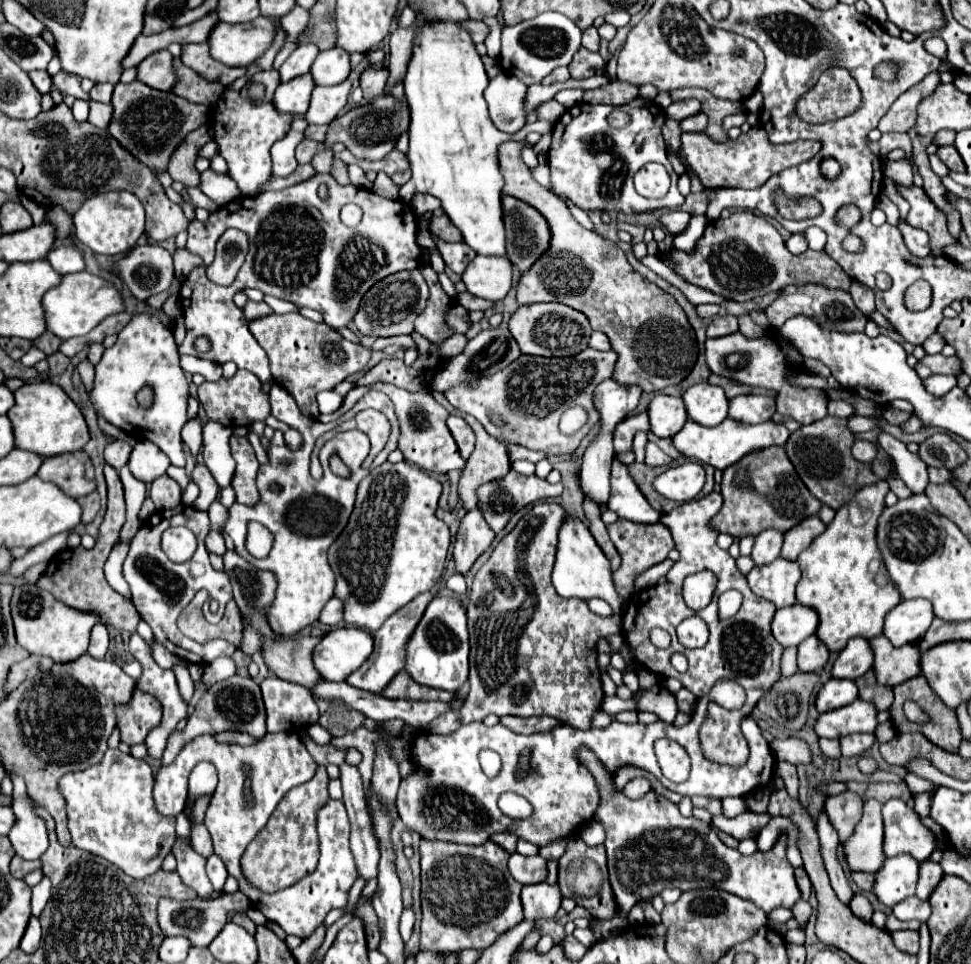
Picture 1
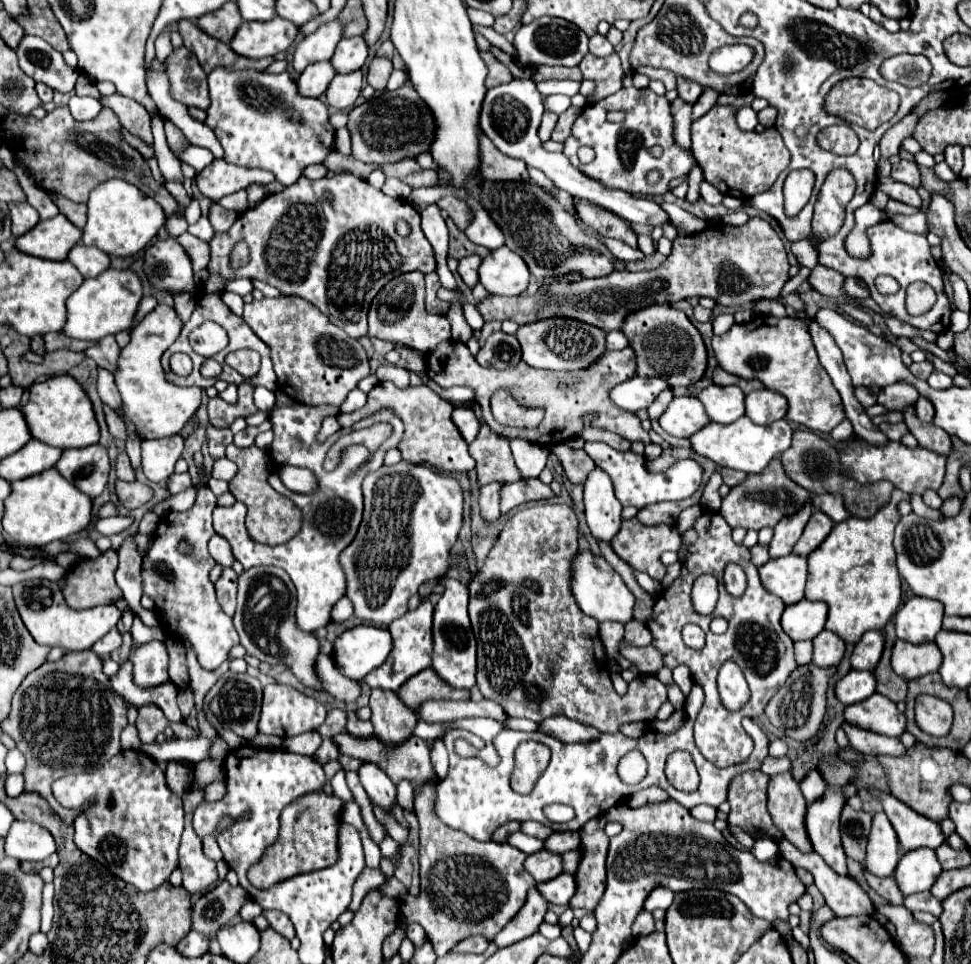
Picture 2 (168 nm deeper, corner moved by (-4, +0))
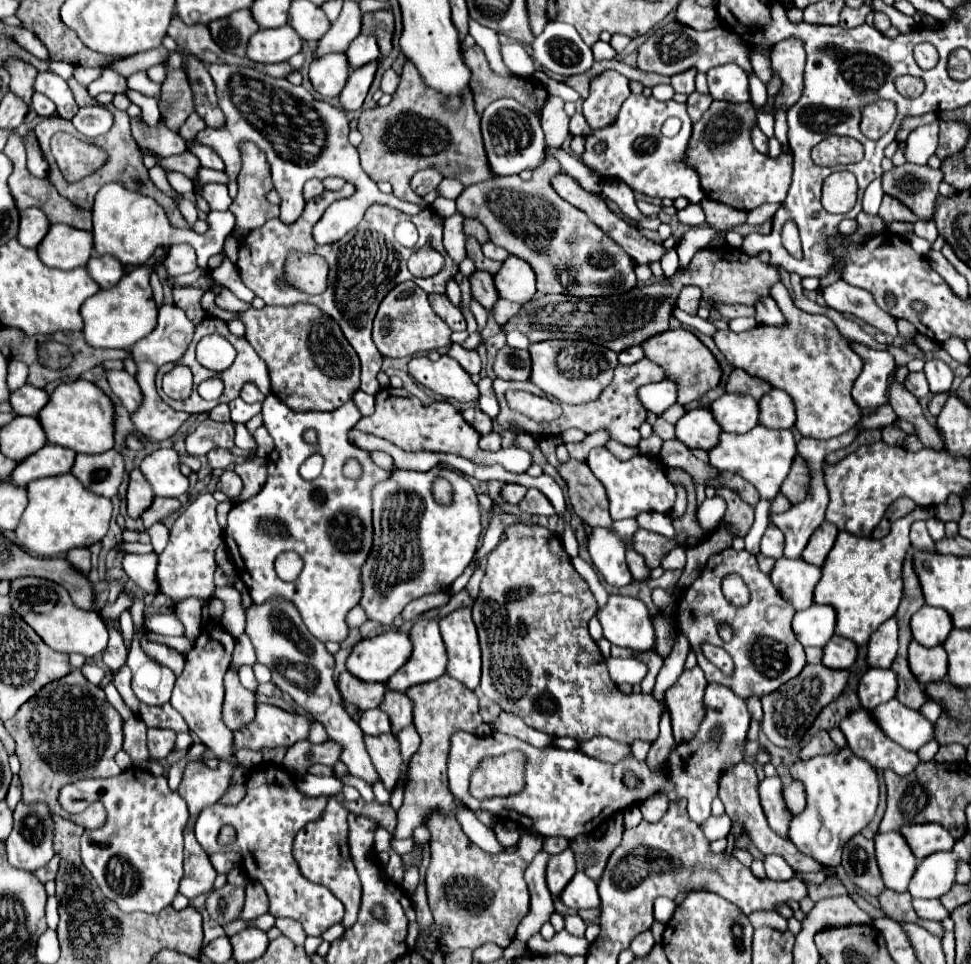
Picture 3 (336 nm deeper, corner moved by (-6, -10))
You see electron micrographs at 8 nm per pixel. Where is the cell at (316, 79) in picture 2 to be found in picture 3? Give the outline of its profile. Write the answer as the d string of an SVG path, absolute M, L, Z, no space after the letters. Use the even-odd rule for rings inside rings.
M331 53L315 59L309 69L311 83L315 91L323 97L337 97L349 77L349 61L345 53Z

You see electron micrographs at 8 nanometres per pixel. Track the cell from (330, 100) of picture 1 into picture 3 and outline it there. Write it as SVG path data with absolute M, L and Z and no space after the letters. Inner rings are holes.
M377 61L367 63L365 67L351 71L347 85L343 87L343 91L339 95L339 101L341 101L345 111L357 111L363 105L365 95L367 95L371 83L373 83L375 71L377 71Z

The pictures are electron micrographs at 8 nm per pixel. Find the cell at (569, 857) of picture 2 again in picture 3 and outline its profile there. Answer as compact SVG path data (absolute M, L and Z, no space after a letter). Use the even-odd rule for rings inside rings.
M617 813L615 817L611 817L609 829L601 839L593 839L591 835L581 835L581 837L571 839L569 847L575 853L577 869L585 871L593 881L599 881L609 855L613 853L617 843L621 843L623 829L625 829L623 827L623 813Z

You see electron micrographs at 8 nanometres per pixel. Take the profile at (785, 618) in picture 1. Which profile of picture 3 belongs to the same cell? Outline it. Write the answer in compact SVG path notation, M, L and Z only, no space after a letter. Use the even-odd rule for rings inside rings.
M811 605L809 609L795 613L793 631L803 647L823 647L835 633L837 613L831 605Z

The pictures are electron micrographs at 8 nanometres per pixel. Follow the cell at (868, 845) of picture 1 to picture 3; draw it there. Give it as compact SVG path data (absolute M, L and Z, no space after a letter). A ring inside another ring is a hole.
M877 833L875 835L877 863L887 889L905 893L909 881L917 869L917 859L911 853L905 837L901 833Z

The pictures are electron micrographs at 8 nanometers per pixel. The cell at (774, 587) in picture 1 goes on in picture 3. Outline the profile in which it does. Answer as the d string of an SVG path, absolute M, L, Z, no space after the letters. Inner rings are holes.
M781 557L777 561L777 565L775 565L775 569L771 571L773 585L777 587L777 591L781 593L781 597L795 607L795 611L803 611L803 609L807 609L807 607L813 605L813 589L819 583L819 579L821 579L821 567L809 565L803 559L787 559L787 557Z

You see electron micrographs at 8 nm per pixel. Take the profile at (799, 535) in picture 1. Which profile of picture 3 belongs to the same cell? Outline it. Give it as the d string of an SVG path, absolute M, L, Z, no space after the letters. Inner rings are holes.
M823 521L817 529L815 529L815 533L811 535L811 539L809 539L809 543L807 543L807 547L805 547L805 551L803 551L803 559L807 561L807 563L811 563L811 565L817 565L817 567L821 567L823 563L825 563L825 557L827 557L827 553L831 551L831 547L833 547L833 543L835 543L835 539L837 539L837 527L833 525L833 523L829 523L829 521Z

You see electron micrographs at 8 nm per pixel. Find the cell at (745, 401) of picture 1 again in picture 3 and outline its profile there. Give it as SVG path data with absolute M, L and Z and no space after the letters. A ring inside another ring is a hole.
M771 389L759 401L759 423L771 429L791 429L795 425L793 399L783 389Z

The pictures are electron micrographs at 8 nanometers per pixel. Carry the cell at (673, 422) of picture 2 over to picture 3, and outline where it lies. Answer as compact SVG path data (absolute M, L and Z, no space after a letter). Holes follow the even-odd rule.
M699 407L687 411L685 417L679 419L675 425L675 435L681 439L689 449L705 449L709 451L719 443L721 425L715 421L711 409Z

